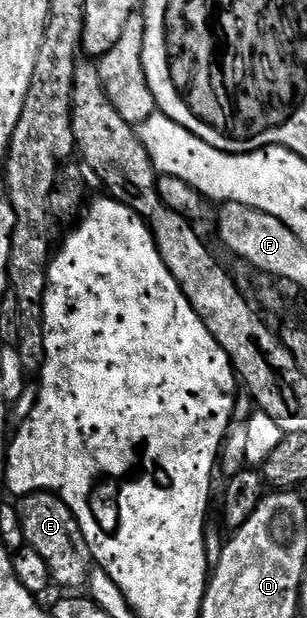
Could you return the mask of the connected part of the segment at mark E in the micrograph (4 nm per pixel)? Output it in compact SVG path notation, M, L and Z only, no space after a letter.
M46 490L29 492L19 499L18 509L24 541L31 550L44 557L52 573L53 583L57 587L59 585L87 587L88 577L92 575L94 569L92 553L86 544L86 536L82 536L74 512L70 512L70 508L60 496L50 494Z

